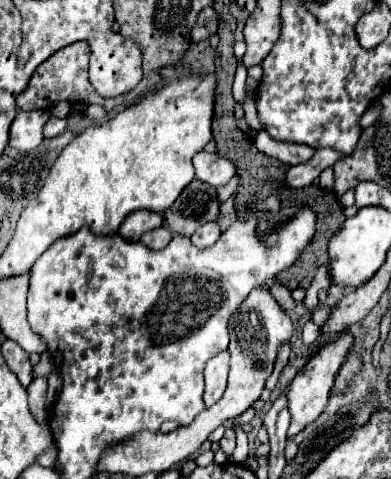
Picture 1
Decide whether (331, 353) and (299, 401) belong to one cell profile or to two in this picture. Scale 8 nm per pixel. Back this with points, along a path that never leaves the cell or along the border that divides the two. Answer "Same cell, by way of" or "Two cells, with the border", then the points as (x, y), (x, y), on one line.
Same cell, by way of (306, 392)

